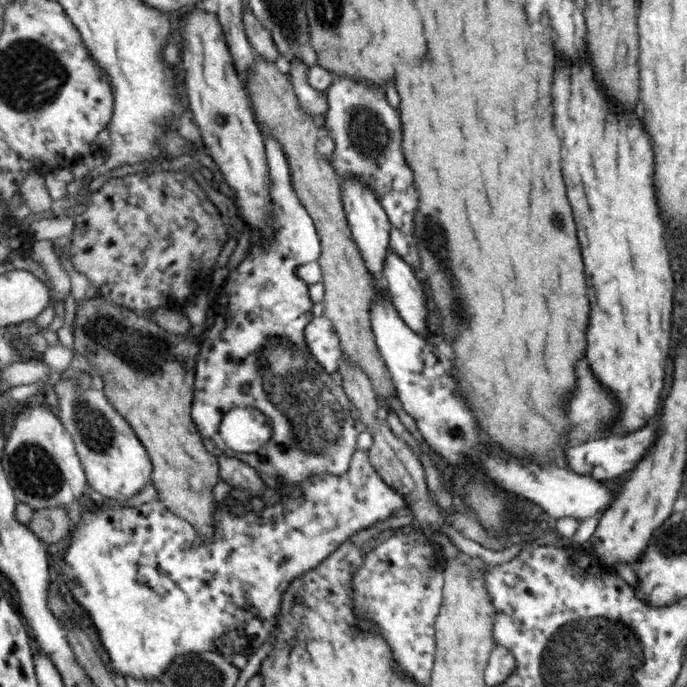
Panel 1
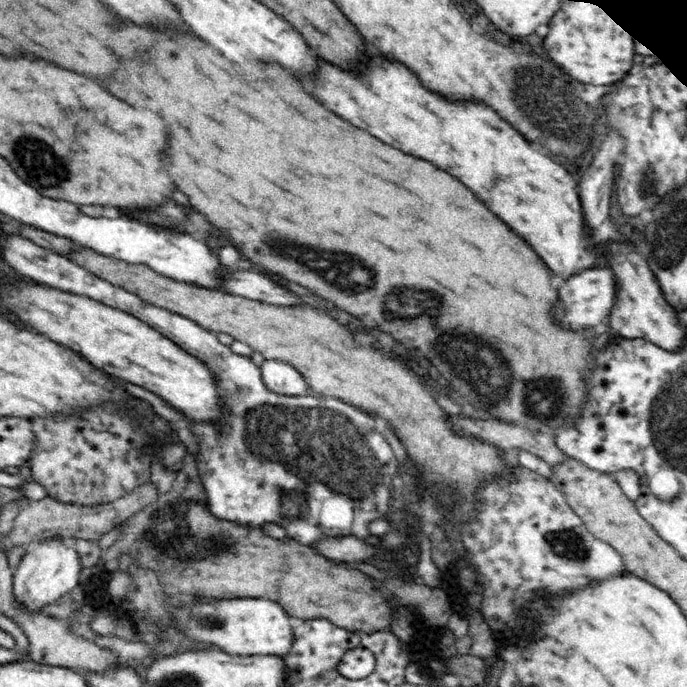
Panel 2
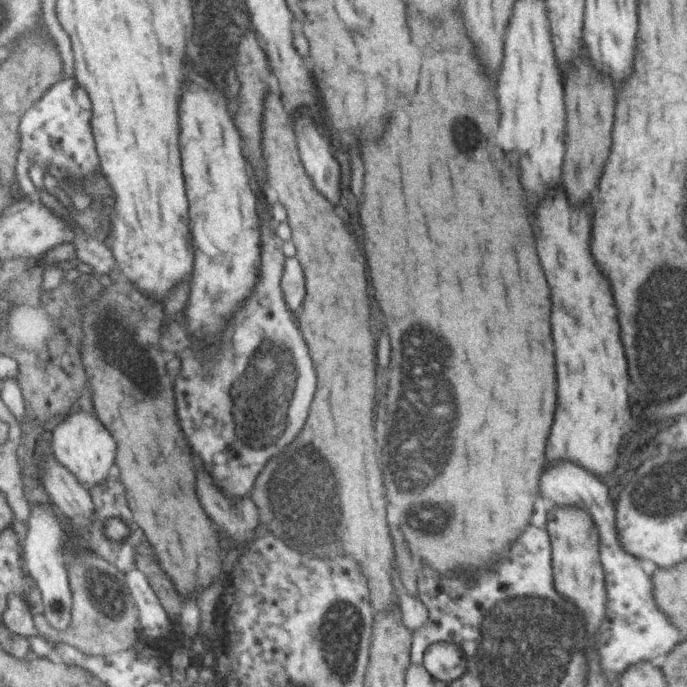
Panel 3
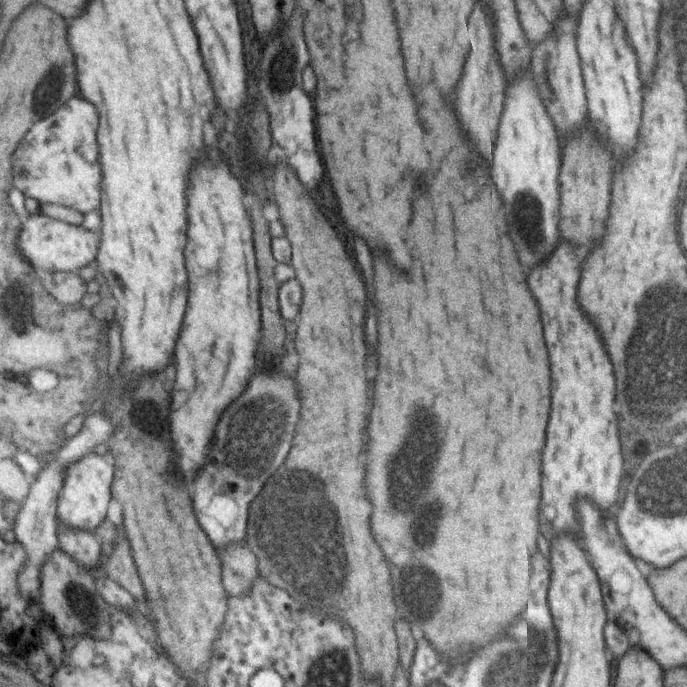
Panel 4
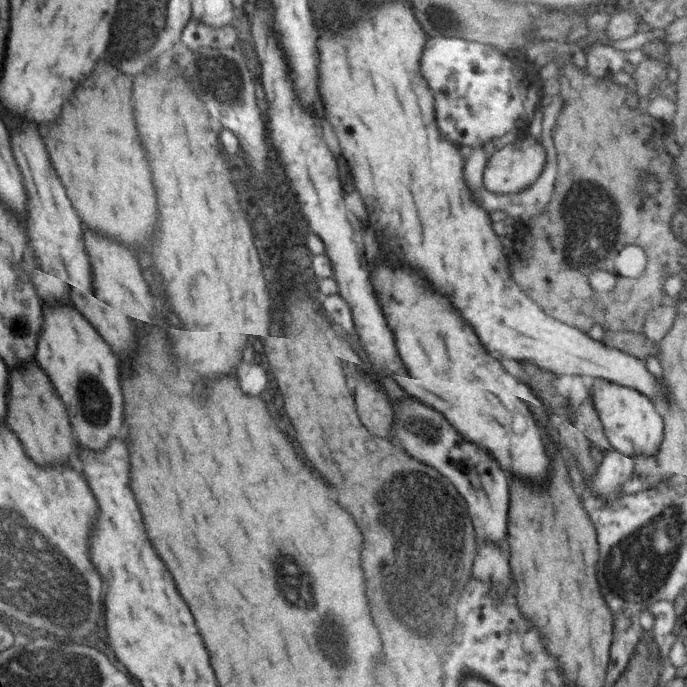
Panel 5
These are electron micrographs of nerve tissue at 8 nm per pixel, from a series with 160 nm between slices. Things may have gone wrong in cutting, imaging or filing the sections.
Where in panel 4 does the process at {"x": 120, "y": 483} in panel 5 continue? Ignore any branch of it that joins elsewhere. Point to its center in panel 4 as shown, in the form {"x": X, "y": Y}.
{"x": 583, "y": 458}

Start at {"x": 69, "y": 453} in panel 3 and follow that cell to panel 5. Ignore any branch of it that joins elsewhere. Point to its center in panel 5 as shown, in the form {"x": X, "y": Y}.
{"x": 633, "y": 428}

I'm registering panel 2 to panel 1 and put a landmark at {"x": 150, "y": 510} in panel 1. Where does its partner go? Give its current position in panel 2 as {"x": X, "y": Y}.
{"x": 287, "y": 630}

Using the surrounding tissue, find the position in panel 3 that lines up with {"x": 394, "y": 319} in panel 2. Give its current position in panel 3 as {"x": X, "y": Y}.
{"x": 408, "y": 338}

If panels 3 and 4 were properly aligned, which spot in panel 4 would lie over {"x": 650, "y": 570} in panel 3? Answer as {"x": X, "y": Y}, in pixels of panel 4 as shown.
{"x": 642, "y": 576}

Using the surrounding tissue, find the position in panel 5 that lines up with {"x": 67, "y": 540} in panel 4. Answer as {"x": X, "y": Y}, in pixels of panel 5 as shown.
{"x": 650, "y": 435}

